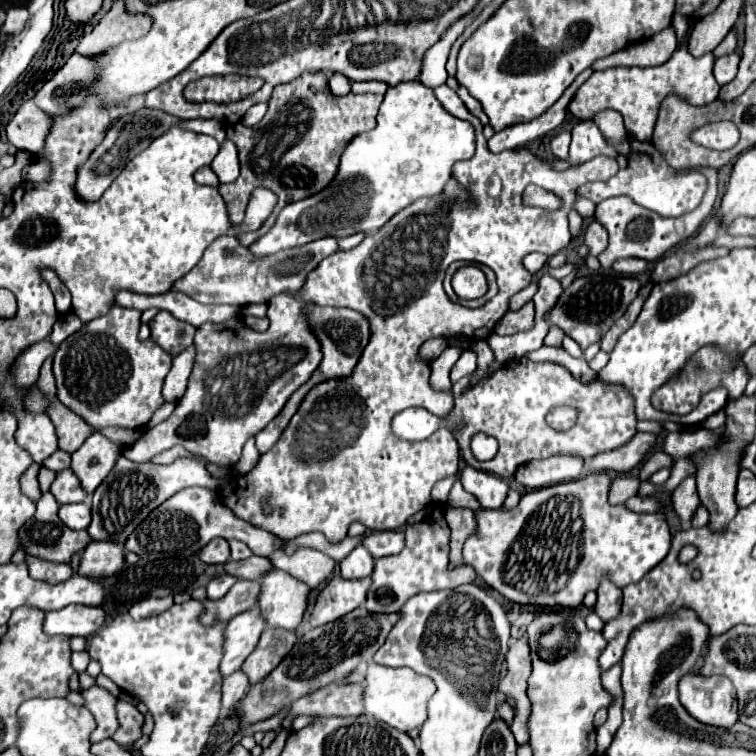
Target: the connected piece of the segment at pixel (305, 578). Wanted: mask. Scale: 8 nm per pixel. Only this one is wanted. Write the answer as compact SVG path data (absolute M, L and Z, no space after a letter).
M306 546L296 548L296 552L290 556L284 552L284 548L278 548L270 556L270 562L272 562L272 566L288 572L290 576L298 578L300 582L308 584L310 588L316 588L322 582L326 582L336 566L336 562L330 556L326 556L320 550L306 548Z

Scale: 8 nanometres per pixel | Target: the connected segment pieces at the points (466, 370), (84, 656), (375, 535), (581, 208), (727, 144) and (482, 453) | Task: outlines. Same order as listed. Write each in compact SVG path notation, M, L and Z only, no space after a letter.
M470 348L464 350L458 358L458 362L452 366L452 382L460 380L464 374L472 374L472 370L476 370L476 364L478 364L478 356L476 352L472 352Z
M82 650L82 652L72 652L72 668L74 668L78 674L86 670L88 662L90 662L90 658L88 658L88 652L86 652L86 650Z
M384 530L384 532L370 532L362 540L364 548L374 558L384 558L392 554L400 554L404 548L404 532L402 530Z
M578 197L573 205L573 209L584 218L594 217L595 208L596 205L593 202L582 197Z
M712 122L692 130L690 140L710 150L728 150L738 142L738 128L732 122Z
M478 433L473 436L470 447L477 460L483 462L494 458L498 451L498 442L492 436Z

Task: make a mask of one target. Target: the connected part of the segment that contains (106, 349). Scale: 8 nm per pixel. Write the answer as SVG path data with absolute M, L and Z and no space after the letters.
M112 306L108 314L90 320L84 324L76 334L68 336L58 352L54 354L56 360L56 384L58 384L58 398L64 406L68 406L74 414L84 418L92 428L108 428L108 426L118 426L118 428L142 428L150 422L152 414L164 404L162 398L162 384L166 374L172 368L172 356L162 350L154 340L140 340L138 338L138 326L140 326L140 310L132 308L120 308Z

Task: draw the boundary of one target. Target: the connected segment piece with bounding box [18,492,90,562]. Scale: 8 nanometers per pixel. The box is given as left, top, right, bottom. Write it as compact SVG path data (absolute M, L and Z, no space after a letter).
M44 492L42 498L38 500L36 514L20 528L20 532L18 532L20 546L26 550L28 556L42 558L48 562L70 562L74 552L80 552L86 548L86 544L90 544L90 536L86 530L74 532L62 524L62 520L58 518L58 508L60 508L60 504L56 502L56 498L50 492Z

